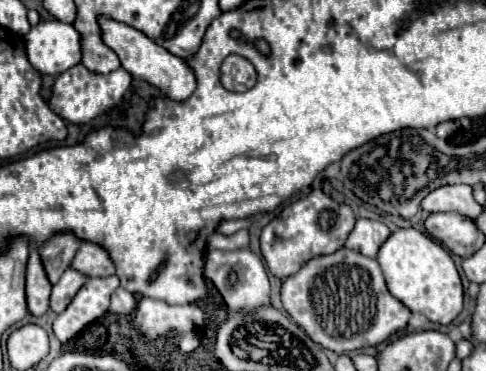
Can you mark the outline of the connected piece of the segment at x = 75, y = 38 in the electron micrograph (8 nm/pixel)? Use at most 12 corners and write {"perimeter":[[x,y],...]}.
{"perimeter":[[60,20],[24,34],[28,62],[58,76],[82,58],[80,34]]}

